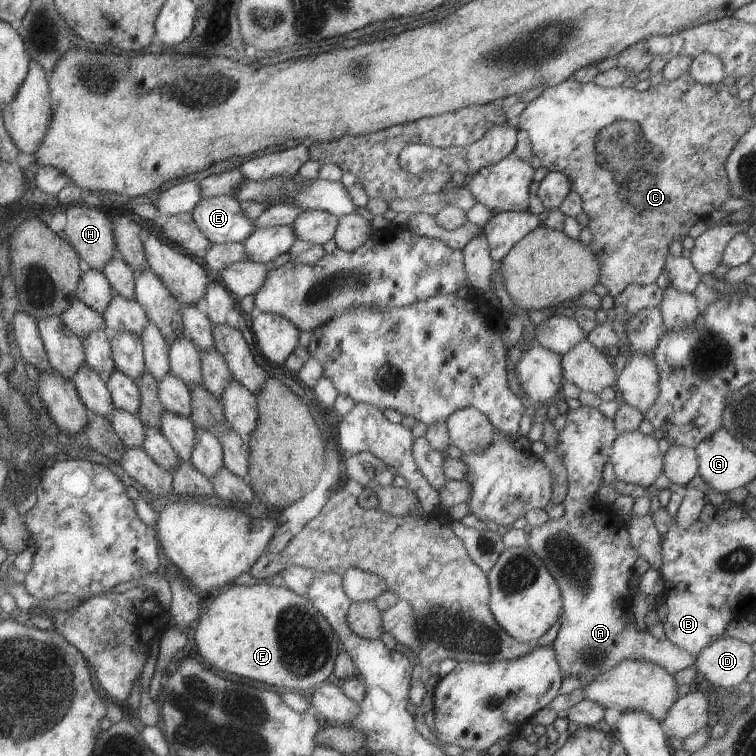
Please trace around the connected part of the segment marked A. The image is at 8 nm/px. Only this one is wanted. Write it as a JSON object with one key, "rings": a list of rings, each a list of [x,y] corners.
{"rings":[[[581,405],[577,409],[565,409],[565,424],[557,433],[557,440],[553,449],[559,462],[565,467],[566,482],[568,483],[565,498],[562,500],[563,516],[553,520],[547,519],[540,526],[529,527],[527,549],[531,550],[547,568],[547,572],[557,583],[557,588],[561,593],[562,612],[560,616],[560,627],[555,639],[552,641],[553,656],[557,660],[559,670],[564,677],[579,678],[581,682],[591,682],[599,674],[611,670],[617,666],[621,660],[647,660],[657,666],[661,666],[670,675],[692,666],[695,656],[687,654],[671,644],[667,638],[656,639],[647,631],[641,631],[635,622],[628,617],[627,611],[623,611],[623,606],[631,602],[629,597],[633,597],[633,590],[629,582],[633,580],[633,564],[639,554],[635,548],[629,544],[628,530],[621,518],[613,514],[613,509],[608,504],[603,504],[595,494],[601,481],[603,466],[609,461],[611,446],[618,435],[614,422],[605,418],[597,408],[589,408]]]}

